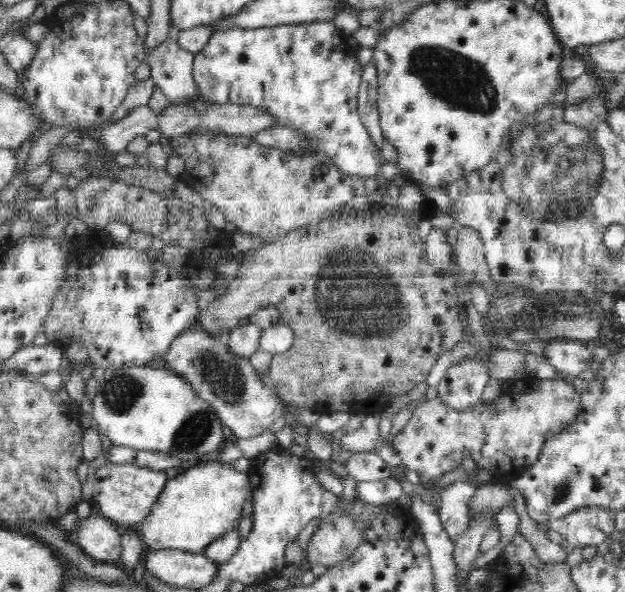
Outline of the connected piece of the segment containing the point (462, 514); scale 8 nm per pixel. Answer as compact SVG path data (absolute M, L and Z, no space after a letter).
M457 480L442 488L438 513L449 538L455 543L457 536L469 528L473 510L469 500L476 489L465 480Z

